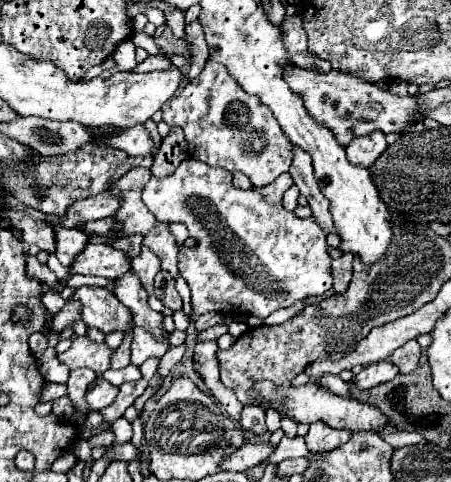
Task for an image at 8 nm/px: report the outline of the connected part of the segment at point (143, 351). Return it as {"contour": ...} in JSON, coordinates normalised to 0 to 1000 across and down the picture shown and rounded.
{"contour":[[[315,680],[295,683],[297,689],[297,705],[293,705],[293,751],[297,755],[315,755],[319,747],[328,747],[328,743],[359,743],[364,739],[364,730],[373,726],[373,710],[368,705],[359,705],[359,710],[350,710],[350,705],[341,705],[341,697],[333,693],[333,689],[324,689],[324,685],[315,685]]]}

